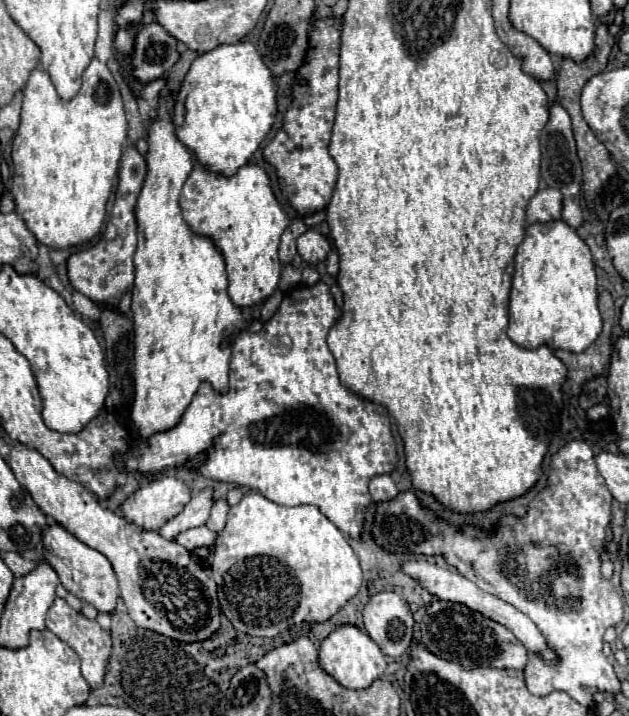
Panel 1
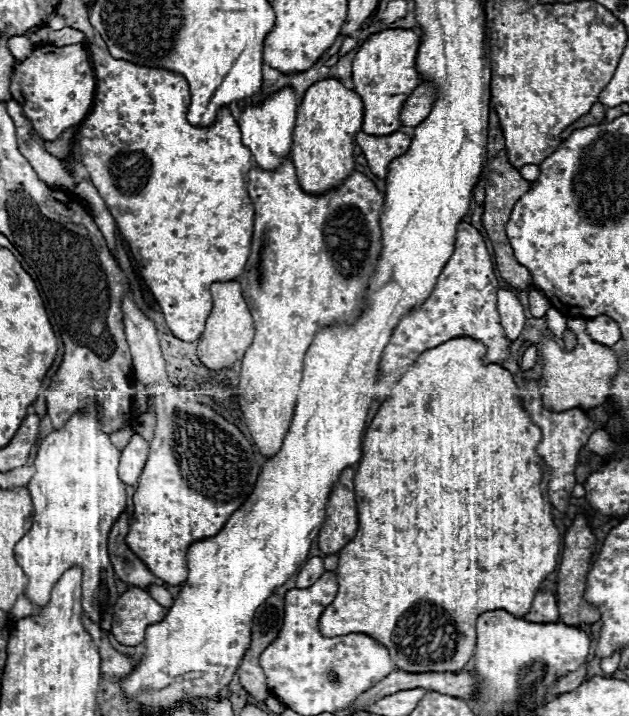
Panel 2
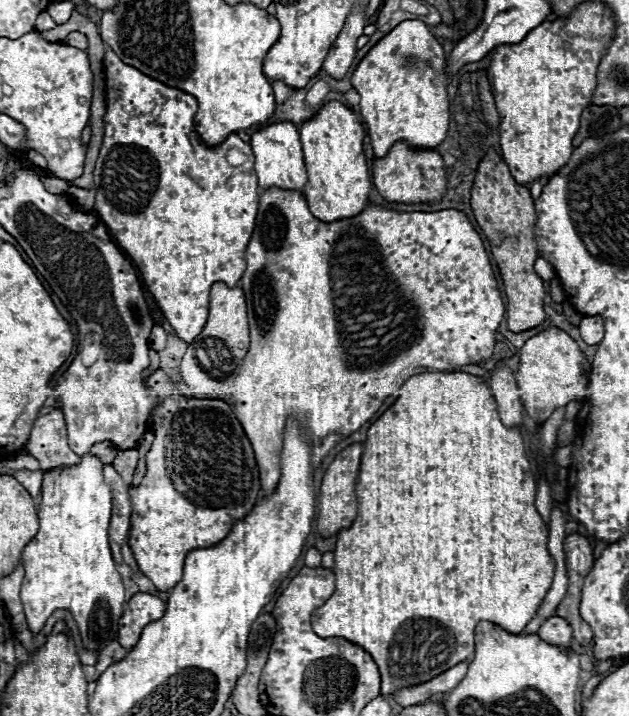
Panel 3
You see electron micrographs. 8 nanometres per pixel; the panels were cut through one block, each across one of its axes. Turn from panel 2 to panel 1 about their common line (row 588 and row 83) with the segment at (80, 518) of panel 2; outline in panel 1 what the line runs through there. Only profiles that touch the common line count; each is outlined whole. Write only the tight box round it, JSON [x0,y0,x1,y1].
[12,58,126,250]

